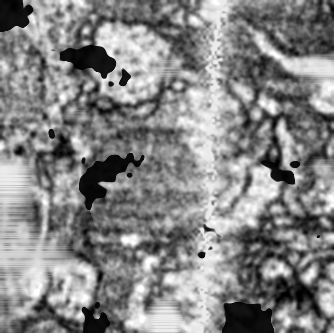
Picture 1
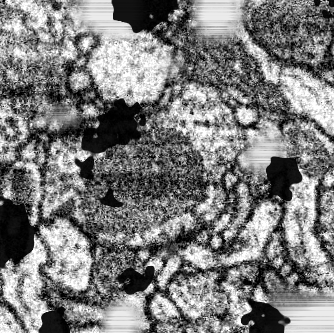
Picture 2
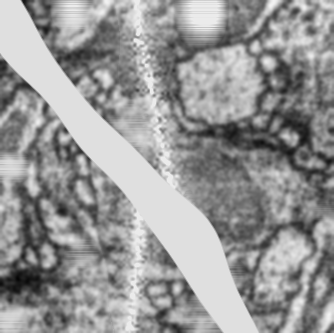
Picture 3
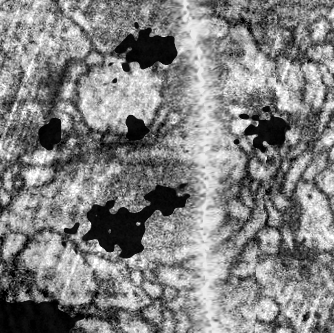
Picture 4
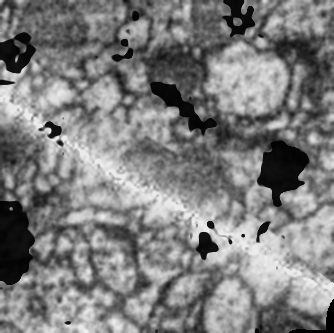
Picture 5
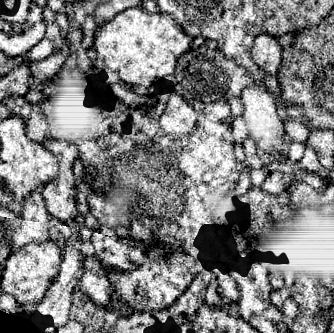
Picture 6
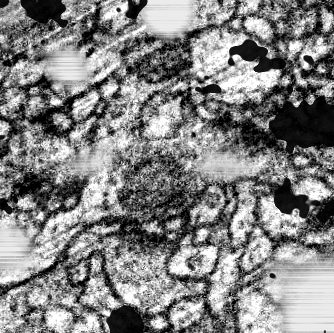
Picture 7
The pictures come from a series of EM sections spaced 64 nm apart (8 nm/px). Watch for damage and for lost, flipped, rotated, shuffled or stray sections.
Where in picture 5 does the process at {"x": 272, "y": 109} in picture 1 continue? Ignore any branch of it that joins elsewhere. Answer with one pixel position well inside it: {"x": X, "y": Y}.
{"x": 68, "y": 117}

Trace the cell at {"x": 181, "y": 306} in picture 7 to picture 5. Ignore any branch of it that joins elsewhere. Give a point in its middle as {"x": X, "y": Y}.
{"x": 183, "y": 291}

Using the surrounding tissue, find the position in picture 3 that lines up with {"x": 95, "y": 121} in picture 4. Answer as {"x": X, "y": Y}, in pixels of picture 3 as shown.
{"x": 248, "y": 113}

